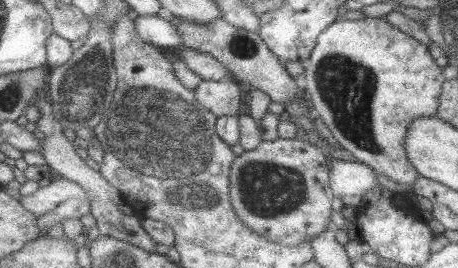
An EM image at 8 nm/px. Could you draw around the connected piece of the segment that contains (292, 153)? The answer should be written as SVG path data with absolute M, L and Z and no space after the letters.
M304 138L263 140L254 150L244 150L232 163L230 173L230 196L238 218L250 231L282 246L298 246L324 235L332 225L332 204L335 196L328 159L330 160L319 146Z

